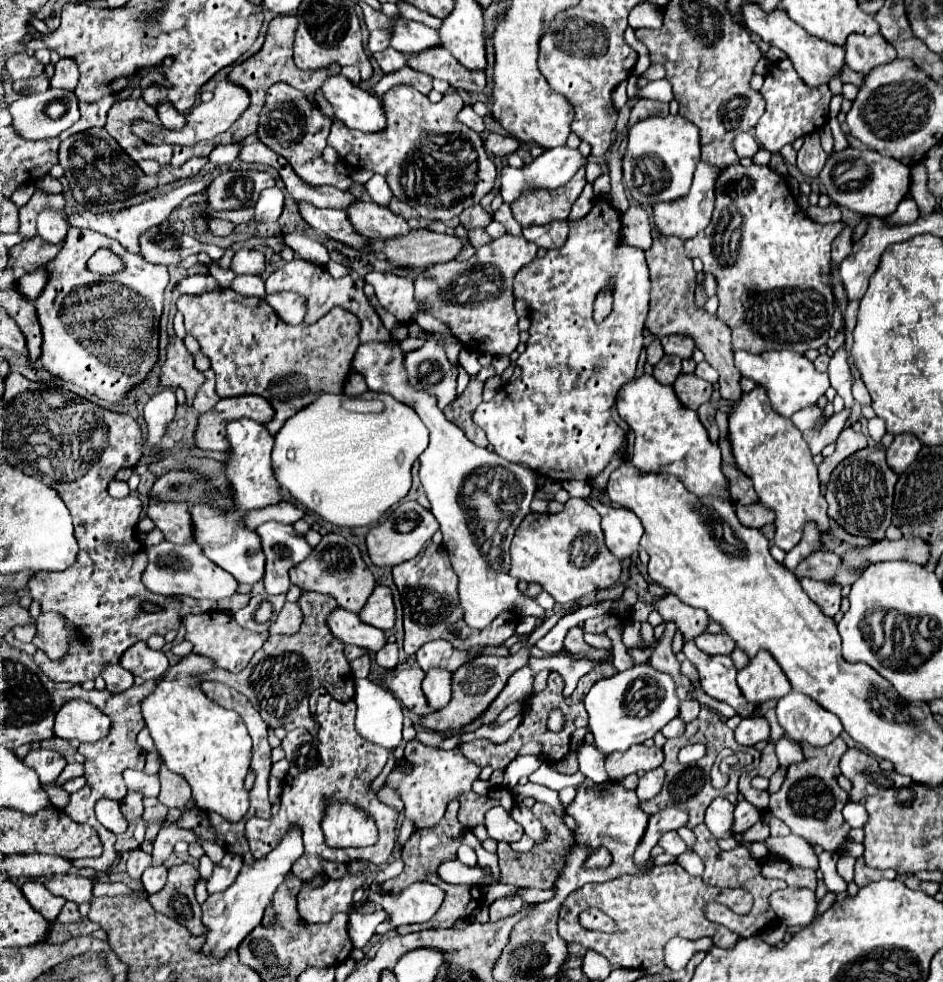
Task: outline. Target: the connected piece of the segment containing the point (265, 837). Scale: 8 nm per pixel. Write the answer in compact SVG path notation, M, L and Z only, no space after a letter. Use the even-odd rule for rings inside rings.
M323 687L315 689L309 696L309 706L313 719L321 725L317 737L311 737L305 733L305 729L293 729L287 733L283 739L281 747L287 753L287 759L291 761L289 767L289 777L283 781L283 793L281 793L281 807L279 811L269 817L265 823L261 819L261 825L255 825L255 819L247 821L247 839L251 845L251 853L255 859L265 857L277 843L291 825L299 825L301 835L303 835L303 845L305 853L295 861L293 873L299 879L315 879L323 871L321 861L337 861L337 863L349 863L351 859L365 859L375 863L377 867L385 865L389 859L395 843L397 843L397 825L399 825L399 811L393 807L387 807L377 799L377 791L371 791L371 783L377 779L377 775L383 771L389 751L365 741L355 733L355 703L347 701L335 701ZM325 797L345 797L347 803L359 805L365 809L379 827L379 841L373 847L365 849L331 849L323 841L323 831L321 831L321 819L325 813Z

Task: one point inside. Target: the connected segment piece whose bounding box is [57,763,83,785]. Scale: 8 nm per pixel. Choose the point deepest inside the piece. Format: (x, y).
(72, 770)

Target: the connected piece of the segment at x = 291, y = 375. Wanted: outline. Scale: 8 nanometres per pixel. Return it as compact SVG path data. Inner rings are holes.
M215 289L203 295L181 295L177 301L177 309L185 317L185 329L191 333L199 345L201 353L211 361L211 369L215 371L215 393L219 397L239 397L239 395L259 395L271 401L275 411L271 425L267 425L269 433L275 435L283 427L283 423L293 417L299 409L311 405L323 393L343 393L343 385L351 371L353 355L359 347L359 319L347 309L331 309L313 325L287 325L277 313L267 305L265 299L243 297L231 289Z

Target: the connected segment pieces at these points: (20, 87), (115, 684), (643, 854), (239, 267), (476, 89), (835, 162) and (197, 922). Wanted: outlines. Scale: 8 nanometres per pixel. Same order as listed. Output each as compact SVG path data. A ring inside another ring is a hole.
M41 73L39 77L31 77L31 79L21 79L13 83L13 89L21 95L25 93L37 93L37 91L47 91L49 89L49 77L45 73Z
M109 665L107 669L103 669L101 677L105 679L109 693L123 693L133 685L133 675L121 665Z
M665 807L659 813L655 813L653 817L649 817L649 825L645 831L643 841L639 843L637 851L635 851L635 863L645 863L651 855L651 849L657 845L657 841L661 839L663 833L667 831L677 831L679 827L685 827L689 821L687 811L677 809L677 807Z
M241 249L235 253L231 261L231 271L233 273L249 273L249 275L261 275L265 271L265 259L263 253L255 249Z
M435 47L419 55L411 55L409 67L421 73L427 73L435 79L443 79L455 89L463 89L469 93L481 93L485 89L485 73L465 69L443 47Z
M847 147L845 151L835 153L827 159L825 169L819 175L819 181L827 189L827 195L833 199L835 205L847 207L861 215L887 217L909 195L911 173L907 165L891 157L883 157L873 151L857 151L857 149Z
M183 863L171 867L167 885L159 893L147 897L155 911L179 921L179 925L187 927L191 935L205 933L205 925L201 923L201 905L197 903L193 893L197 879L199 873L193 865Z

